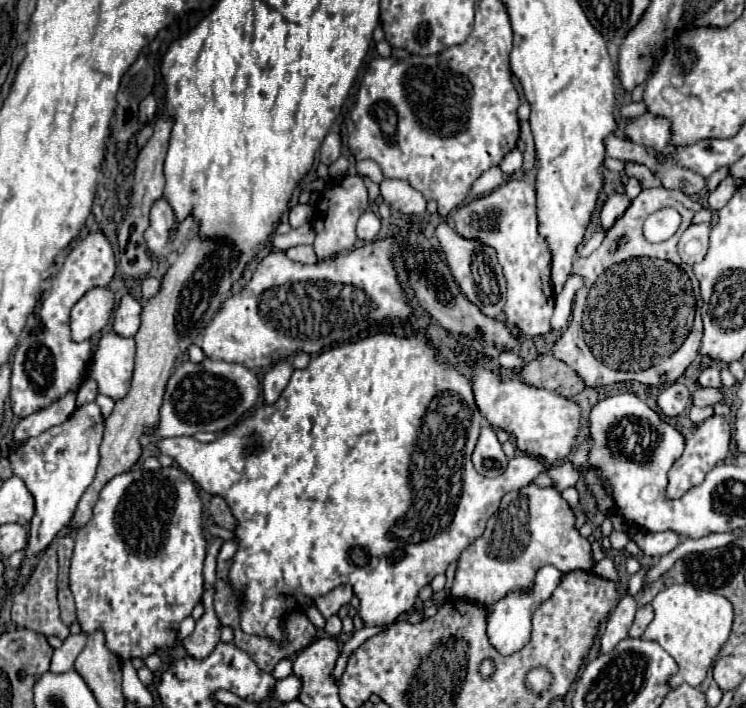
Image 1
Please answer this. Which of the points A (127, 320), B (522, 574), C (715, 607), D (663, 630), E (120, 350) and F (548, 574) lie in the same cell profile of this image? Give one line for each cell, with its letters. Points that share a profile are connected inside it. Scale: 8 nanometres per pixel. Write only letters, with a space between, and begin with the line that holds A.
A
B
C D
E
F

